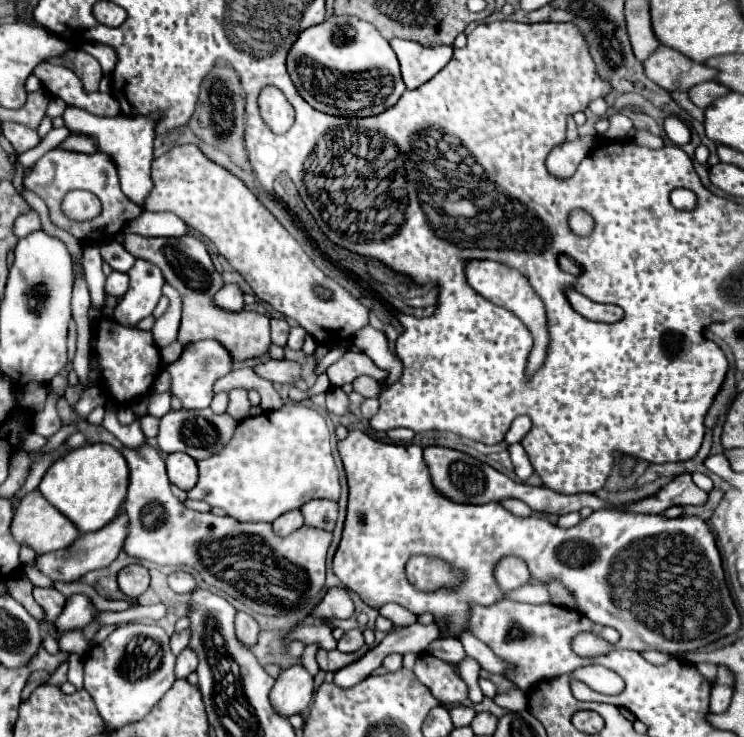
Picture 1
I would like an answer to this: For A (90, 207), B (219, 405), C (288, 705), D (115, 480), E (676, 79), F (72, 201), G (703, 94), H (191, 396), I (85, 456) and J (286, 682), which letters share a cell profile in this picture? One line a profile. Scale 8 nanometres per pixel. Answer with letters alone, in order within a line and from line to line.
A F
B
C J
D I
E
G
H

